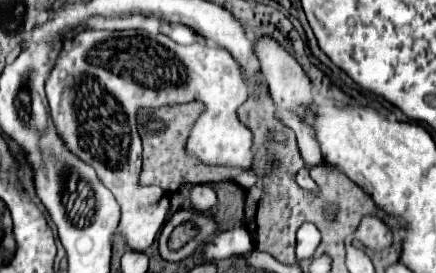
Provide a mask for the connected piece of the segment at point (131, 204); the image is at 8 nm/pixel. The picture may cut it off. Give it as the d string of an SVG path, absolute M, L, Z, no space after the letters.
M141 30L77 32L73 38L63 40L63 56L55 60L55 68L49 72L45 80L45 94L51 108L51 118L69 150L95 168L99 180L113 192L115 200L119 202L121 222L117 232L125 234L127 244L137 252L143 252L153 244L153 240L156 240L167 220L169 211L169 196L163 194L161 188L139 184L141 138L135 120L139 108L159 108L167 104L185 104L191 100L199 100L205 104L205 112L199 116L199 120L191 130L191 136L187 140L187 152L197 156L205 164L247 168L253 162L251 130L243 122L239 122L235 114L235 110L249 96L247 78L241 72L239 62L229 52L225 52L225 48L219 46L207 46L199 42L183 46L173 42L169 36L163 34L151 36Z

